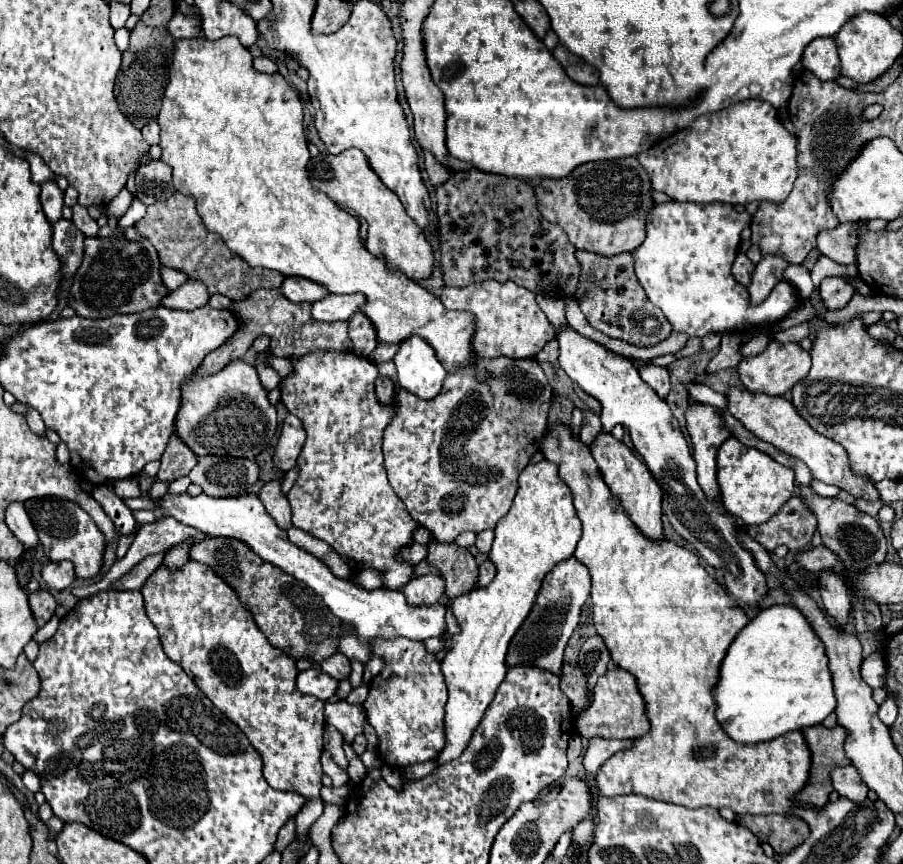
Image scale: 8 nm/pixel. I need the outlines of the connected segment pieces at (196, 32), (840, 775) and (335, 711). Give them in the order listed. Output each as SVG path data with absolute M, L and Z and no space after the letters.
M175 13L173 19L169 21L169 33L173 35L173 39L191 39L191 37L199 37L201 35L201 15L193 17L193 15L181 15Z
M847 765L847 767L839 767L839 769L833 769L831 771L831 781L833 781L833 787L835 791L841 795L841 797L847 797L855 803L863 803L867 799L867 785L863 783L861 775L857 773L855 767Z
M347 701L341 703L325 703L325 719L329 725L337 727L347 743L353 741L355 735L363 733L365 713L361 705L349 705Z

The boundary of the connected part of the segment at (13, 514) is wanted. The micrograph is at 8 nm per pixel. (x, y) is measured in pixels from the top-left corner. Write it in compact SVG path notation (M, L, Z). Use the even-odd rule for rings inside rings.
M13 501L13 505L5 513L5 523L13 531L13 535L25 545L25 549L33 549L33 547L37 547L39 539L37 539L37 531L33 527L33 523L25 511L27 511L25 503Z

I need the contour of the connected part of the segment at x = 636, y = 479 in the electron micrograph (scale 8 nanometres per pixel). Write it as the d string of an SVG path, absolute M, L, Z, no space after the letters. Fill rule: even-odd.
M601 431L591 443L591 453L601 469L605 483L609 485L611 493L621 501L621 505L627 509L631 521L639 527L639 531L643 531L643 535L659 541L663 537L663 523L661 523L663 491L659 489L659 483L655 481L655 477L651 477L647 465L641 459L637 459L623 441L615 439L611 433L605 433L605 431Z

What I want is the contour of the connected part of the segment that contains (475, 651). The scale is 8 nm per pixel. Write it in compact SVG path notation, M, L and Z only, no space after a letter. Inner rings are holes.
M553 463L527 465L523 469L523 473L519 475L519 489L517 489L517 495L513 499L509 513L503 519L499 519L499 523L495 527L495 541L493 541L493 549L489 551L489 561L493 565L497 565L495 579L487 587L475 589L463 597L457 597L451 603L453 615L457 617L457 621L461 625L461 633L455 635L455 639L451 637L447 641L449 651L447 651L445 659L441 661L441 671L445 675L445 683L449 689L449 701L445 707L445 711L447 711L447 721L445 721L447 745L439 753L439 765L447 763L451 759L457 759L463 753L463 749L467 747L475 727L479 725L479 721L485 715L485 709L493 701L497 687L501 685L501 681L507 675L505 655L507 655L511 637L517 633L517 629L529 615L529 611L535 603L537 591L541 589L543 577L557 565L557 561L569 559L573 555L579 537L581 537L581 521L575 513L575 507L571 501L571 491L559 479L555 465Z

